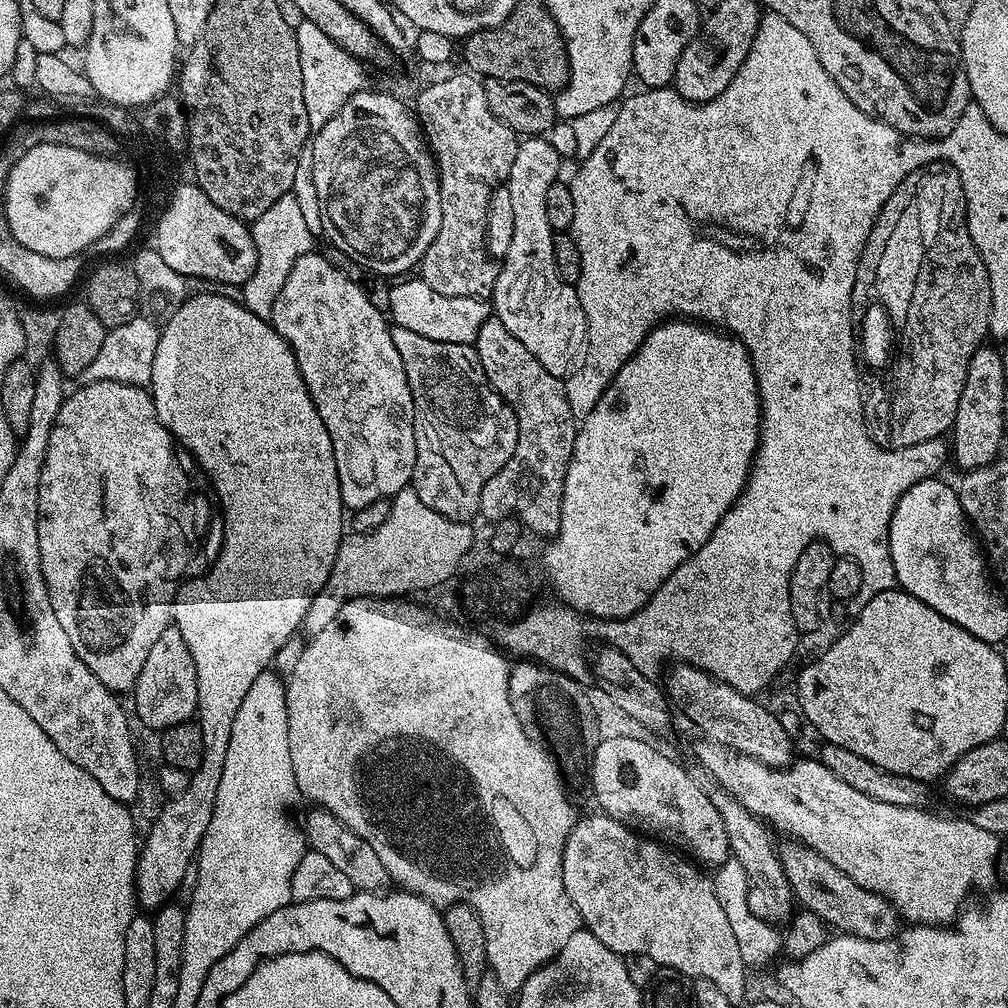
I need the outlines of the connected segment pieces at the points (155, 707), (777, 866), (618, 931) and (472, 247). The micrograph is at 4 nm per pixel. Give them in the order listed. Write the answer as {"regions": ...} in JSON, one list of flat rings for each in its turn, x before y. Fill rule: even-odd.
{"regions":[[[175,626,162,630,158,642,150,650,150,655,138,674,136,687,130,693,130,699,136,703,136,716,148,728,163,730,178,726,193,719,198,702,198,678,194,670,194,658,190,658,190,649]],[[712,786,707,789,707,793,710,802,714,802,714,810,722,814,722,826,726,826,731,859,737,860,741,863,742,870,746,870,750,910,754,910,754,914,758,914,758,918,766,922,777,926,783,925,794,911,794,897,786,874,782,870,777,845,775,843,772,845,773,833,769,825,756,816,752,816,750,810,742,806,742,802,733,800,723,788]],[[581,815,577,819,576,825,573,826,566,838,566,846,562,854,562,882,566,886,566,894,570,898,570,902,574,902,574,906,578,910,583,927,592,932,594,938,598,938,598,942,602,942,602,946,614,949,622,957,627,958,634,954,646,954,648,952,650,958,654,958,654,962,658,966,673,968,686,977,691,977,695,974,701,980,714,982,714,986,718,986,718,990,722,990,722,994,726,994,726,998,730,998,732,1005,740,1006,740,1003,744,1000,744,991,746,993,749,991,750,980,748,976,744,977,746,966,742,962,742,953,738,950,738,941,734,939,730,921,726,918,726,913,722,911,722,905,718,903,718,894,714,894,714,886,711,879,707,875,704,877,700,873,703,871,691,859,669,850,665,845,651,838,645,838,643,835,633,832,625,824,619,824,619,822,611,820,606,815,595,815]],[[457,74,446,82,423,85,414,103,414,115,420,122,424,139,428,141,436,171,440,173,442,198,442,226,419,262,418,276,426,282,426,286,430,286,430,290,450,298,488,298,500,273,499,267,495,263,492,265,488,244,484,241,484,235,488,232,488,207,492,204,492,191,507,181,510,166,514,166,514,154,518,154,518,134,492,113,486,102,483,83,475,75,467,75]]]}

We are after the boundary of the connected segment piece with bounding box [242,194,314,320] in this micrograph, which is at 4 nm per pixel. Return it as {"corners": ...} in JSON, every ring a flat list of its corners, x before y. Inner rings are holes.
{"corners":[[291,194,278,198,266,214,251,221,250,231,256,247,256,269,242,286,243,305,258,314,258,318,268,320,274,310,274,302,278,302,278,294,282,294,282,286,286,286,286,278,290,278,290,270,294,270,294,262,298,262,302,254,313,251,314,233,306,227,298,198]]}

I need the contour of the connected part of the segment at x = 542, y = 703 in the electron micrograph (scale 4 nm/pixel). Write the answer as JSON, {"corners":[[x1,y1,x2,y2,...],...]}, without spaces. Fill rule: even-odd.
{"corners":[[527,658,517,659,508,669,508,693,510,706,514,706,514,714,518,714,518,722,522,722,522,730,526,730,526,738,534,742,548,755,560,771,560,779,564,782,564,791,573,805,581,806,587,800,593,799,592,790,592,763,594,754,598,750,602,733,600,724,596,721,596,712,584,693,584,688,572,676,567,676,567,671,556,666,538,664]]}

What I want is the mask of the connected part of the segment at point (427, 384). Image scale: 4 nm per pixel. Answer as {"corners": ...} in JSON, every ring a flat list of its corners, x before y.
{"corners":[[406,326,393,327,392,337,394,347,406,366,406,378,414,402,416,461,410,487,422,502,426,502,426,506,430,506,430,510,451,520,475,521,480,511,482,486,486,486,486,482,490,482,490,478,510,462,514,446,518,446,516,411,488,384,473,345,434,342,434,338,422,338,422,334,406,330]]}

